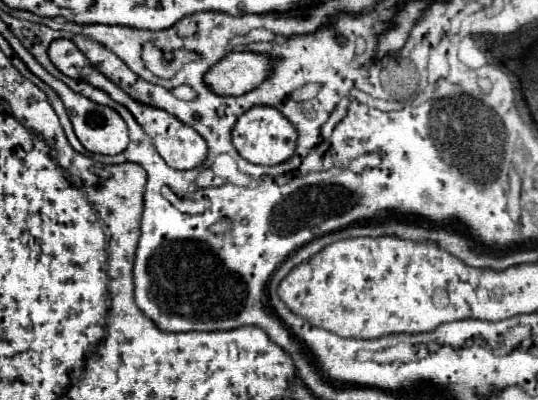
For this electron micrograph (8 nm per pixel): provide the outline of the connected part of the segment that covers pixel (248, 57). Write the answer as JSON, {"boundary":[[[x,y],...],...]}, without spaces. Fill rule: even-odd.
{"boundary":[[[230,52],[206,74],[206,84],[220,96],[240,96],[260,86],[272,72],[274,58],[258,52]]]}

